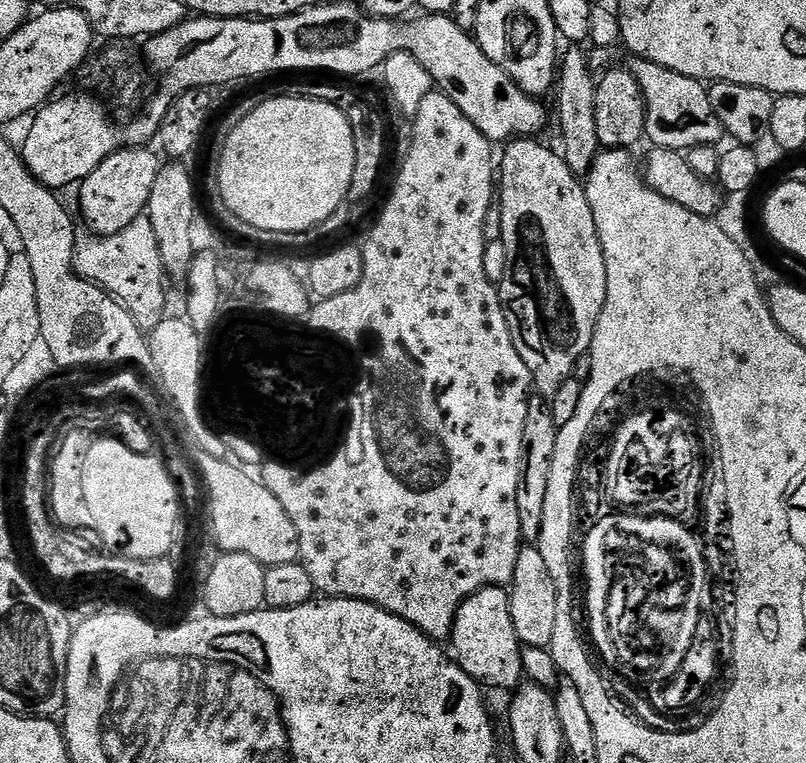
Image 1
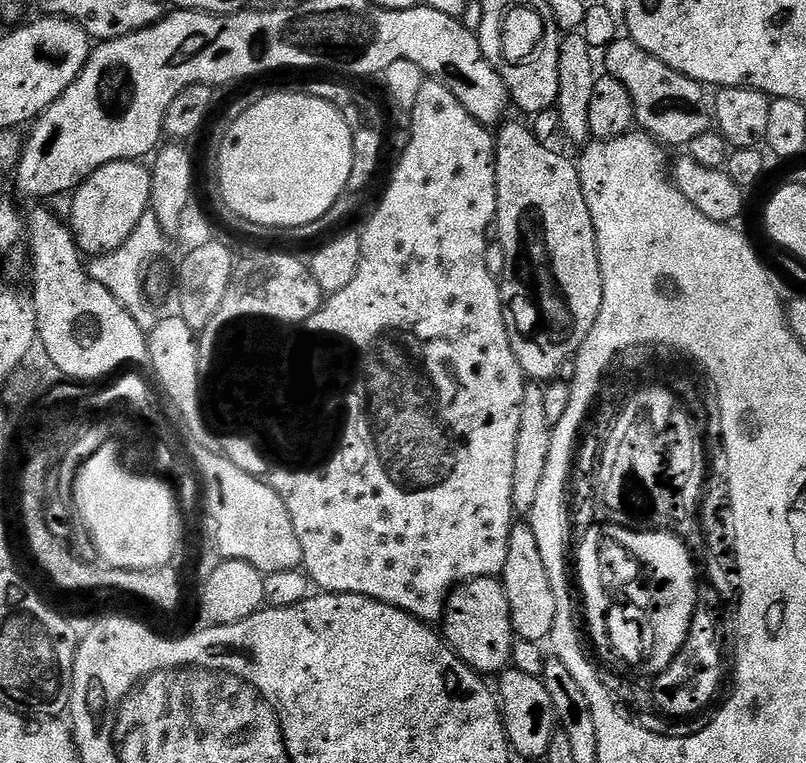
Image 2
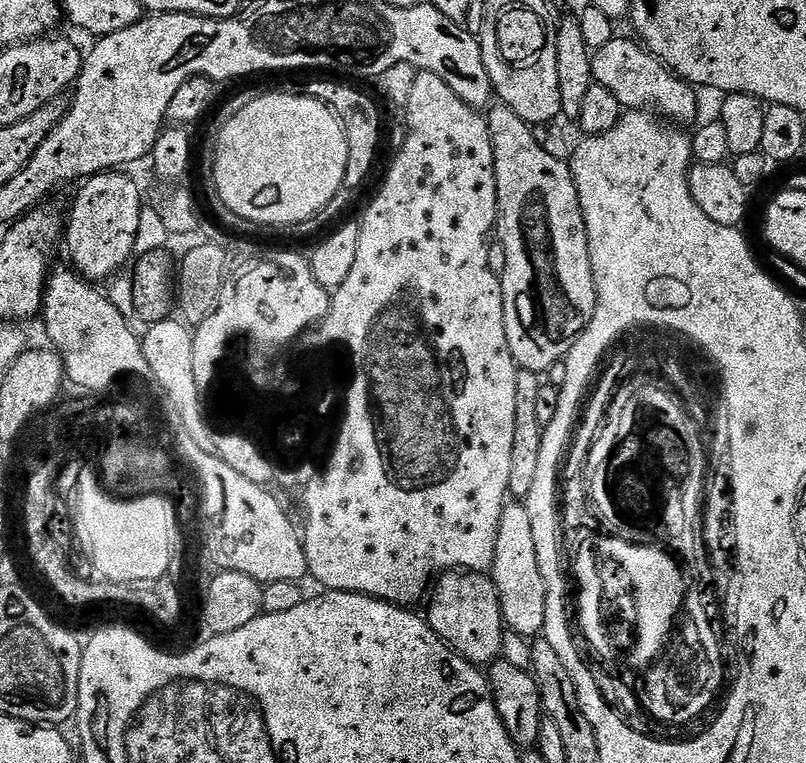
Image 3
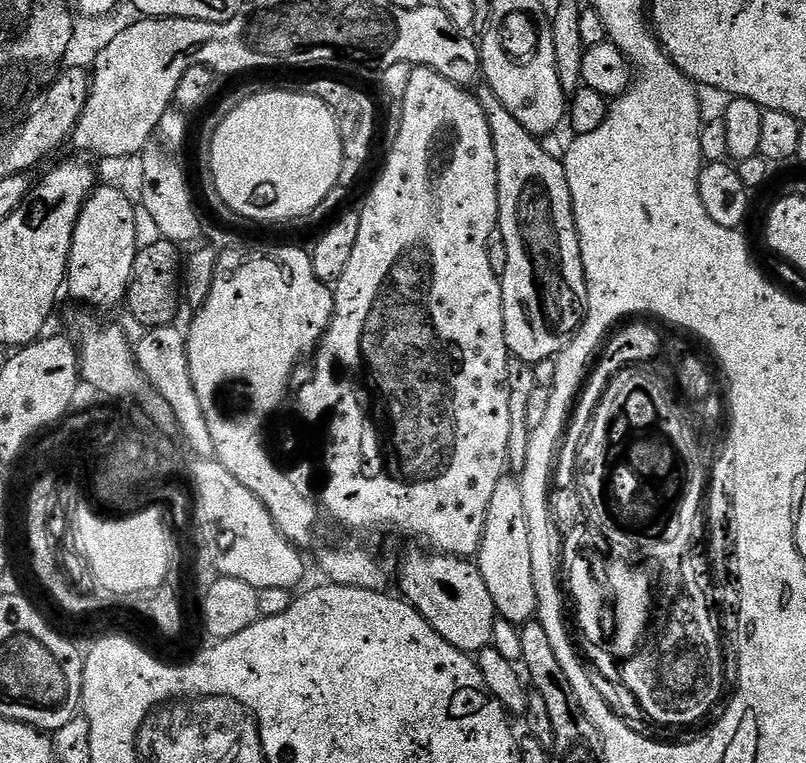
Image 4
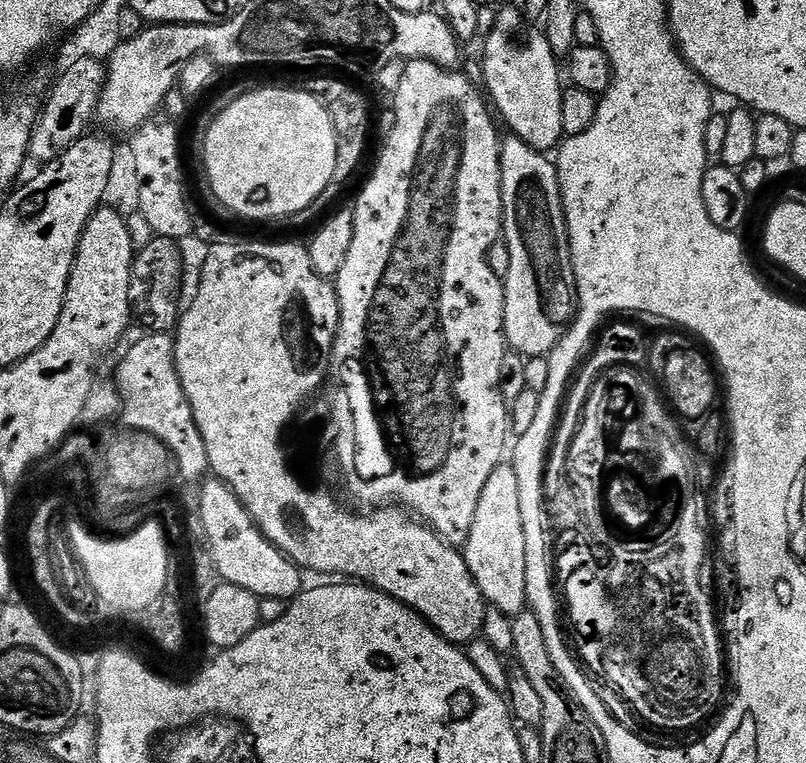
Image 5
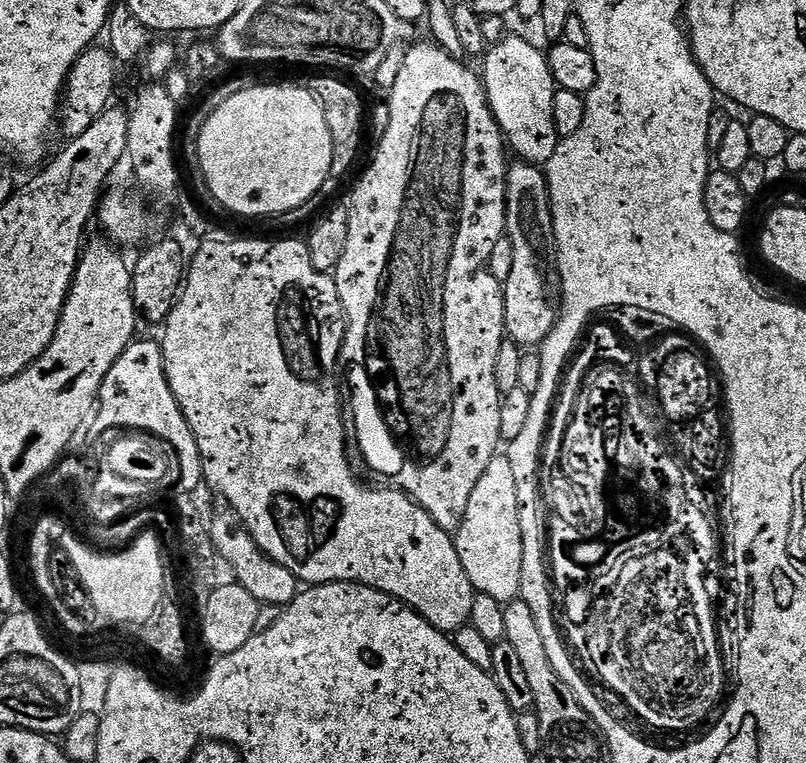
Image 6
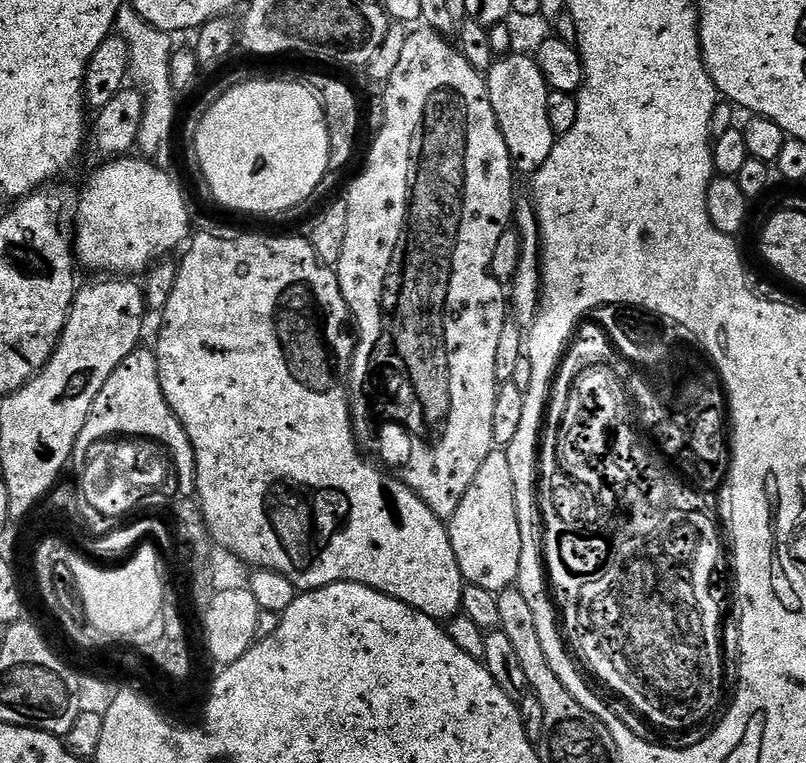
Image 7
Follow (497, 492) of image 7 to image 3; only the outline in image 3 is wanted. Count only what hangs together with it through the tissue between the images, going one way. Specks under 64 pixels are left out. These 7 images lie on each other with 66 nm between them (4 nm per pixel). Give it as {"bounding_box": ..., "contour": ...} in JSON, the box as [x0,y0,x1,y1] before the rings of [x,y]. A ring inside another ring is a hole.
{"bounding_box":[490,502,546,638],"contour":[[[509,502],[504,505],[490,575],[500,595],[505,629],[529,638],[539,637],[546,622],[546,582],[542,582],[542,570],[538,570],[538,554],[534,551],[530,514],[526,514],[523,503]]]}

